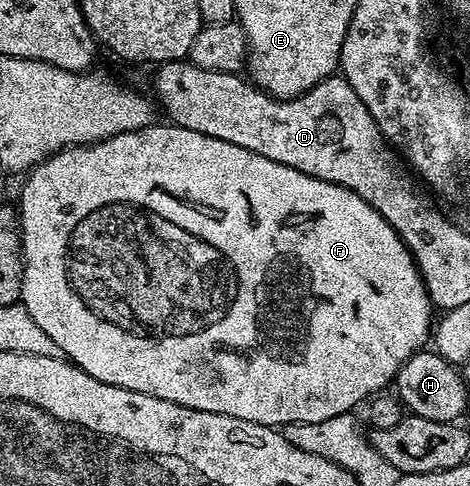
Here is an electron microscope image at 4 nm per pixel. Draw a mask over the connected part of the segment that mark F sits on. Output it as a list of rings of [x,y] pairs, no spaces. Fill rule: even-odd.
[[[155,122],[140,130],[132,130],[124,134],[116,134],[107,140],[95,144],[79,144],[72,148],[63,148],[61,152],[47,156],[43,164],[30,169],[25,177],[26,185],[22,188],[22,206],[20,205],[22,230],[23,284],[20,303],[26,308],[31,319],[40,326],[44,333],[56,342],[60,352],[70,363],[84,370],[92,378],[100,382],[108,382],[112,386],[120,386],[124,390],[136,390],[156,398],[164,398],[168,402],[176,402],[192,410],[204,410],[212,414],[228,414],[232,418],[240,418],[244,422],[264,424],[268,428],[277,429],[284,424],[296,422],[324,422],[324,418],[336,418],[355,411],[358,403],[369,401],[370,397],[381,393],[395,383],[402,364],[408,358],[427,347],[432,336],[432,305],[426,283],[418,272],[416,262],[408,250],[408,246],[396,234],[396,230],[376,211],[360,194],[348,190],[339,184],[324,182],[320,178],[312,178],[312,174],[304,174],[292,166],[284,166],[280,162],[272,162],[272,158],[264,158],[252,150],[244,150],[244,146],[232,146],[232,142],[224,142],[220,138],[212,138],[208,134],[200,134],[196,130],[188,130],[173,122]]]

